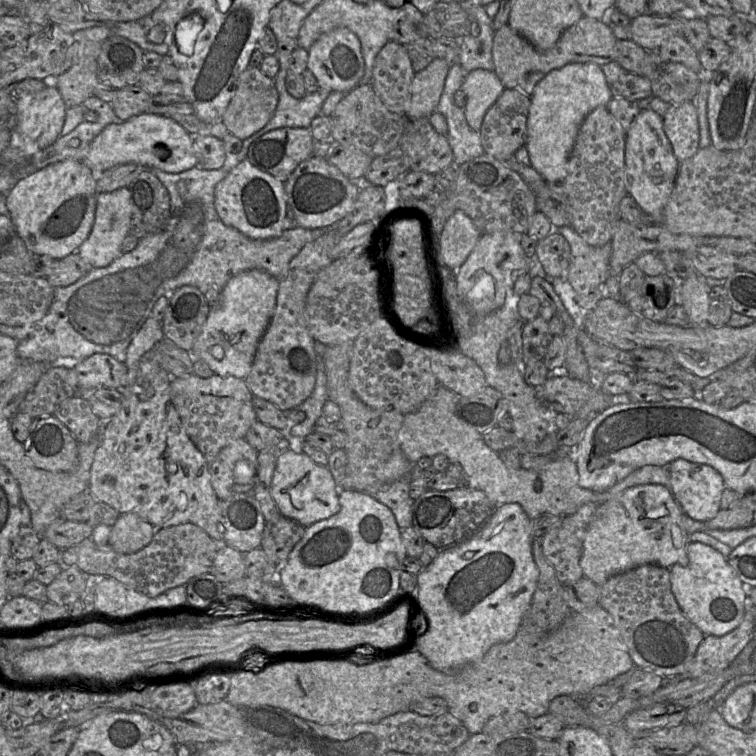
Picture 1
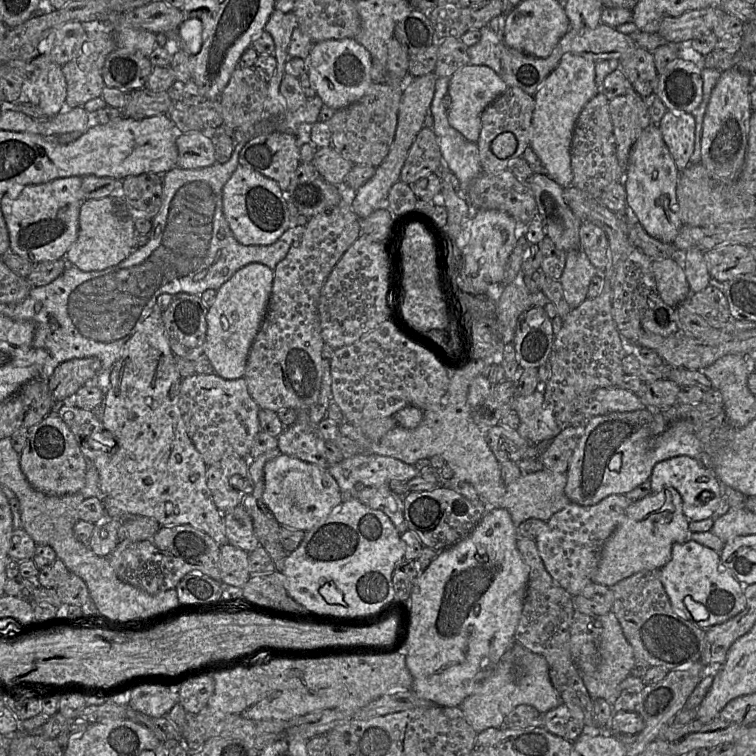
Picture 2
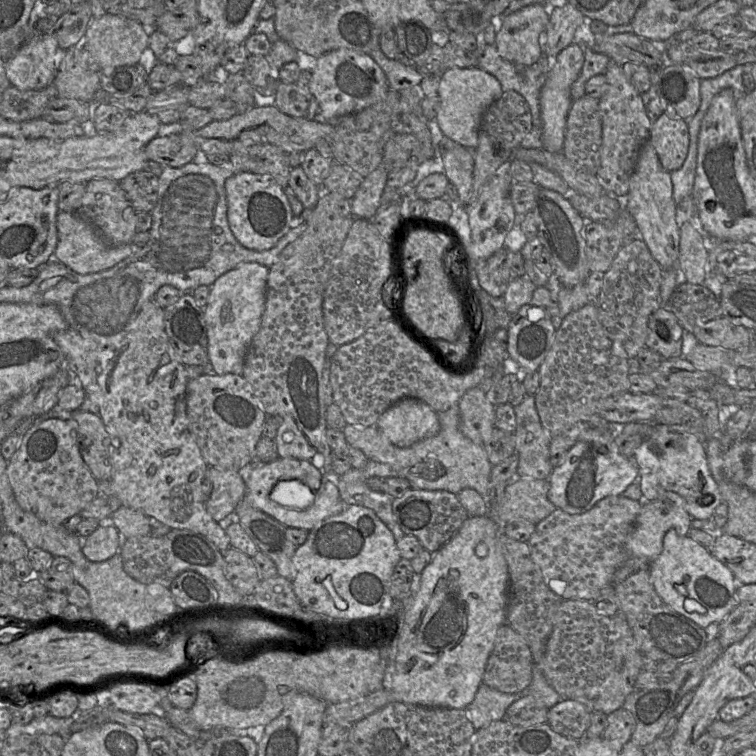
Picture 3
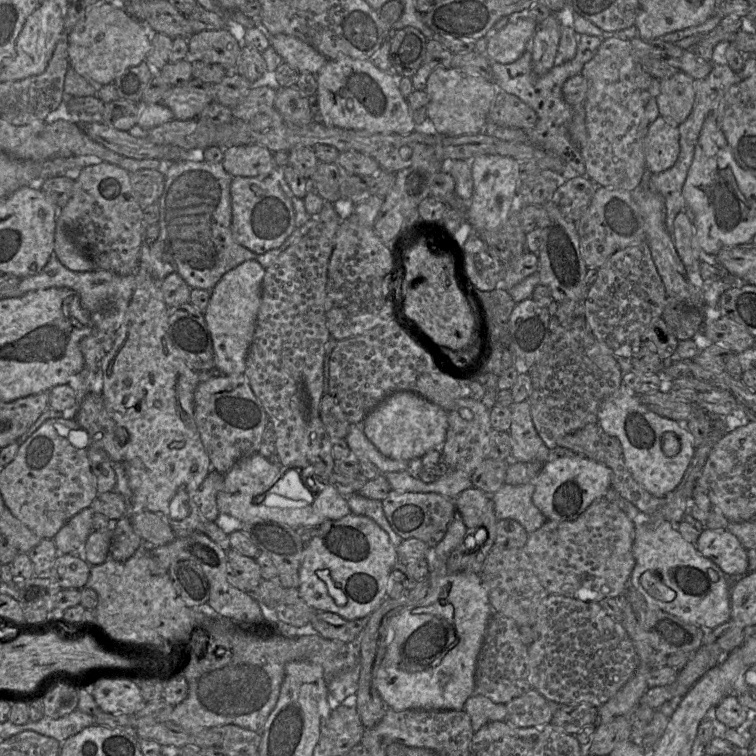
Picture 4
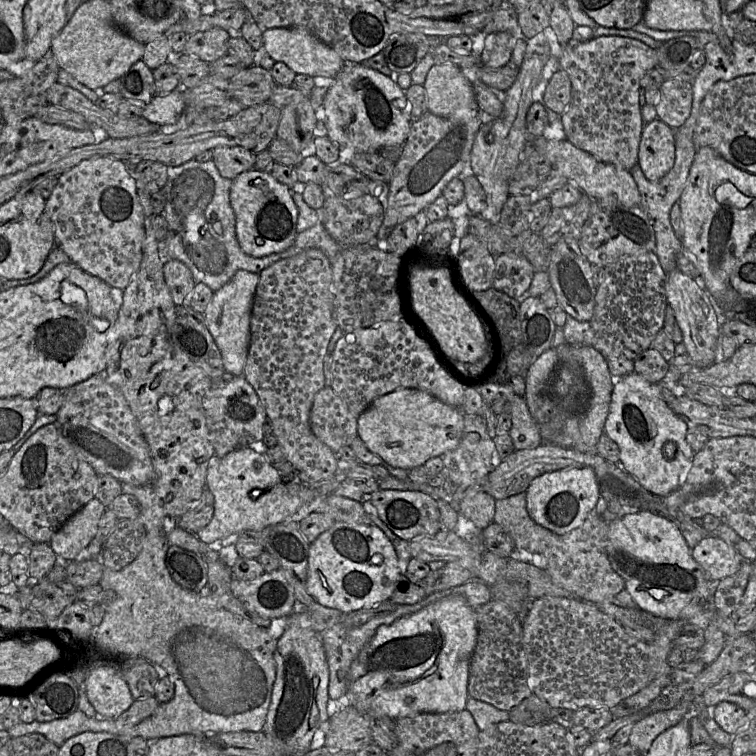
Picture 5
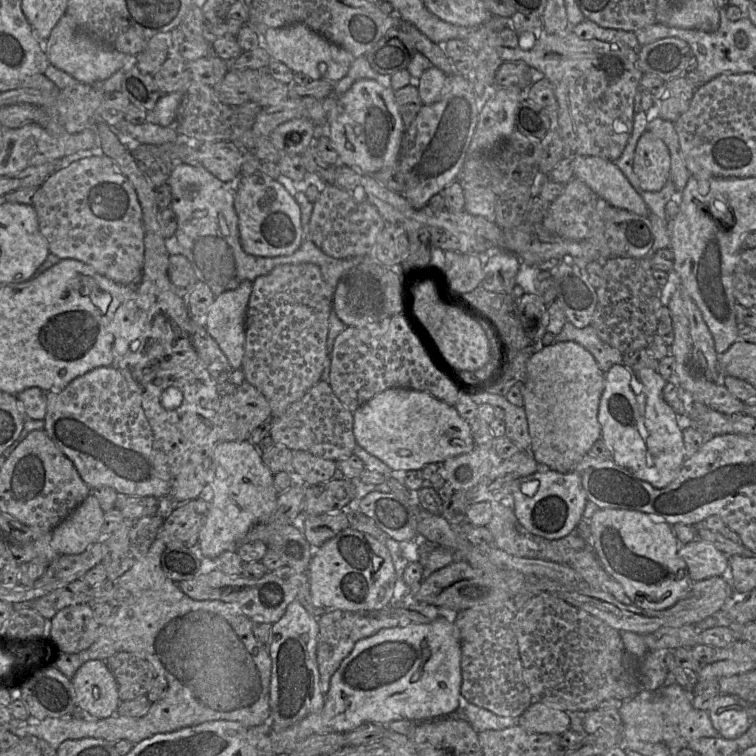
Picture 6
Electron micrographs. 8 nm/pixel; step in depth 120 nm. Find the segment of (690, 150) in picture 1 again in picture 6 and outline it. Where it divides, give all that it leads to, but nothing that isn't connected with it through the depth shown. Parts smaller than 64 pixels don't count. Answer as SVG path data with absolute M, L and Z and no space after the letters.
M649 131L639 138L633 160L633 170L642 190L660 191L670 177L671 159L666 144Z

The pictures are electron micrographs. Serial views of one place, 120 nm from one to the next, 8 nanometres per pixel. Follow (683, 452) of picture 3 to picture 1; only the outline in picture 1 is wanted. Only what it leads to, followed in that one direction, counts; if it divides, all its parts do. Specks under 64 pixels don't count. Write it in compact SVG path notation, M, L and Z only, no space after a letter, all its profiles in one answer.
M685 459L674 460L667 468L670 490L682 511L697 521L714 518L726 488L721 474L709 465Z

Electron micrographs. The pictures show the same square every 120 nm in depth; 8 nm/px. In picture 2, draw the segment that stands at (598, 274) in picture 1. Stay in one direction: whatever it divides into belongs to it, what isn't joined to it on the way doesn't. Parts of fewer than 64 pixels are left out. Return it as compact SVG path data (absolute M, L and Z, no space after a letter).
M581 246L567 252L566 265L559 280L572 310L587 299L590 282L598 273Z

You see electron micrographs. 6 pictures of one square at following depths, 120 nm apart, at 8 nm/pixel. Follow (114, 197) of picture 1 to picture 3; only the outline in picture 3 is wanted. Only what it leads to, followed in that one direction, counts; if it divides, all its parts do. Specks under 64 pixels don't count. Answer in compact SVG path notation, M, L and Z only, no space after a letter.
M60 211L57 217L58 244L54 252L57 261L74 272L87 275L108 270L128 258L135 250L133 243L110 245L98 233L95 226L75 211Z

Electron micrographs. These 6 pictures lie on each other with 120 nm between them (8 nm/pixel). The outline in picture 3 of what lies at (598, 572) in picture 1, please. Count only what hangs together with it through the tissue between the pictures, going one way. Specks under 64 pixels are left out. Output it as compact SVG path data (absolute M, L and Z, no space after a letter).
M666 491L653 501L642 505L636 519L634 530L626 542L629 560L623 563L613 576L613 584L624 581L628 576L641 568L647 568L649 563L657 558L663 549L663 538L669 529L675 529L680 536L687 536L691 528L692 517L685 509L685 500L673 491Z

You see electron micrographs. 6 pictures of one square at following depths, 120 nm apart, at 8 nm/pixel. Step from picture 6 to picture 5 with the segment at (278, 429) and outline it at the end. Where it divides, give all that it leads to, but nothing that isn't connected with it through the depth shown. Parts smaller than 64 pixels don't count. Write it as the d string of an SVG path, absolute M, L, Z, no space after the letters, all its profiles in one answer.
M330 386L319 390L310 411L310 428L313 434L334 453L343 446L350 446L357 435L357 417L348 409L345 402Z

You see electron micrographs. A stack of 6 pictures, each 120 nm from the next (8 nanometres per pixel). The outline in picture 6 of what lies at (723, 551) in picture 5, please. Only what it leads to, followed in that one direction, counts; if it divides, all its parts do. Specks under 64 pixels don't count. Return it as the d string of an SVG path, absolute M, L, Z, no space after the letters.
M696 538L690 543L681 545L678 554L685 562L693 582L715 576L726 579L729 556L715 545Z

